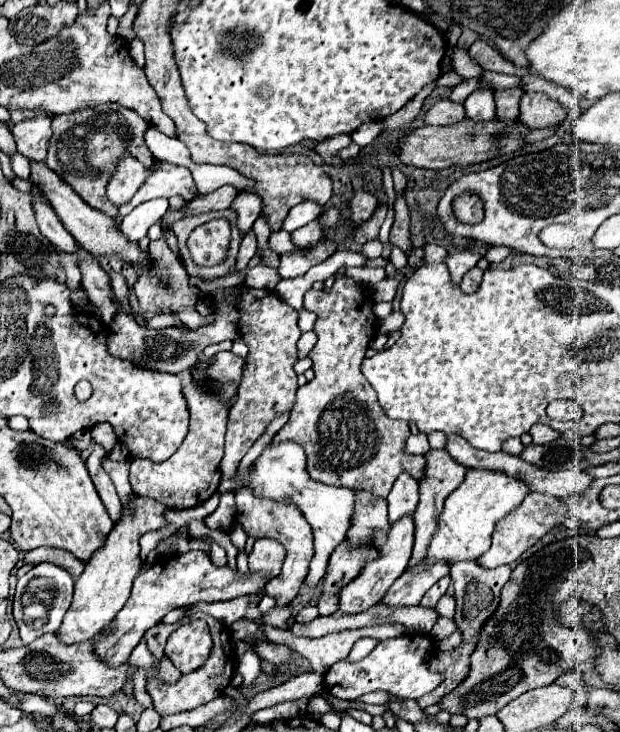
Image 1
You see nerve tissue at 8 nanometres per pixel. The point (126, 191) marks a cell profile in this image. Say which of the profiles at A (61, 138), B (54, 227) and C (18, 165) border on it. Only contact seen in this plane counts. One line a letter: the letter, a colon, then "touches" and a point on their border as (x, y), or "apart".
A: touches (115, 171)
B: apart
C: apart

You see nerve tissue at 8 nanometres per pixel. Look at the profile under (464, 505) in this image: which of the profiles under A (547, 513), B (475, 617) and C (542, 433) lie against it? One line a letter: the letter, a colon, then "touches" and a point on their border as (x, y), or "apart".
A: touches (495, 525)
B: touches (463, 561)
C: apart

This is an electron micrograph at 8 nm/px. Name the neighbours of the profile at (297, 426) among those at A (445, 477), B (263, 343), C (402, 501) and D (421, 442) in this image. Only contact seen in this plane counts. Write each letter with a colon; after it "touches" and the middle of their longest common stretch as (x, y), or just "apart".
A: touches (424, 468)
B: touches (295, 398)
C: touches (397, 478)
D: touches (407, 452)

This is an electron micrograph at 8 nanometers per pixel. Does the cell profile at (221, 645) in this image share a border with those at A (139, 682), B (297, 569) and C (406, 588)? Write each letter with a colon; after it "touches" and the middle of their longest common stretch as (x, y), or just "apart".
A: touches (149, 694)
B: apart
C: apart

